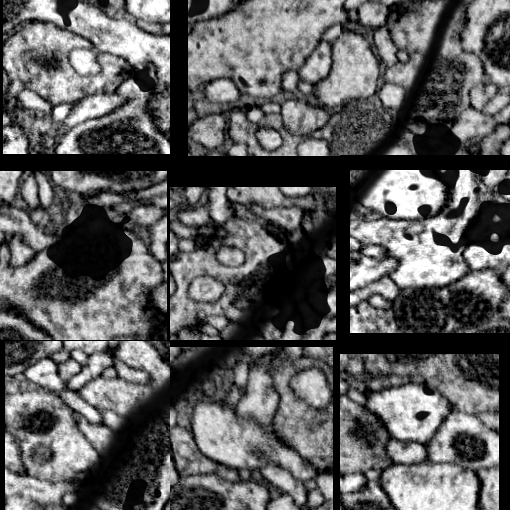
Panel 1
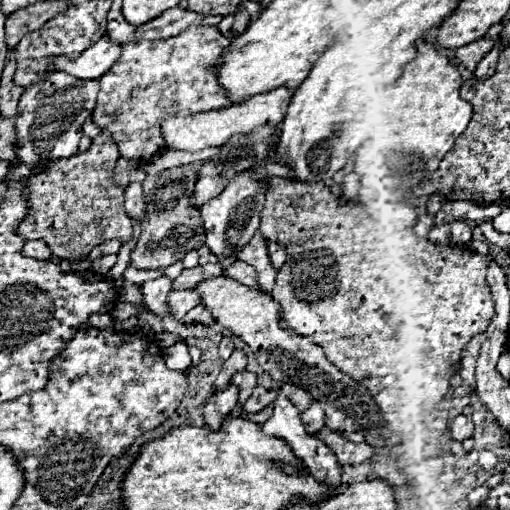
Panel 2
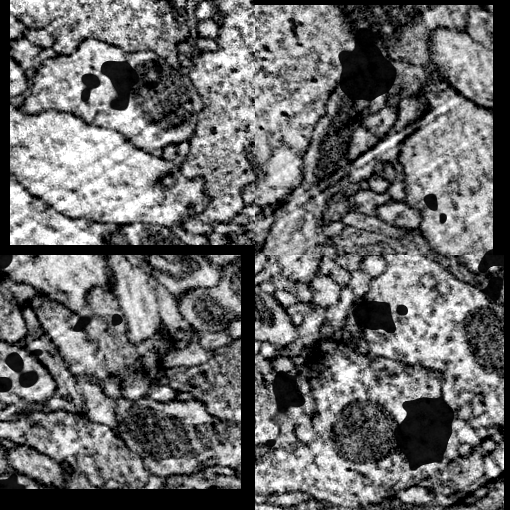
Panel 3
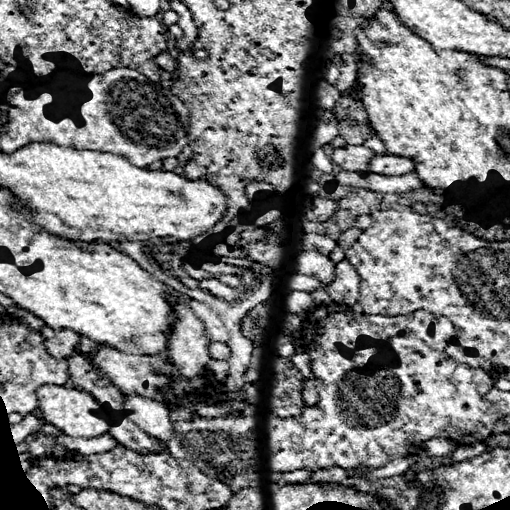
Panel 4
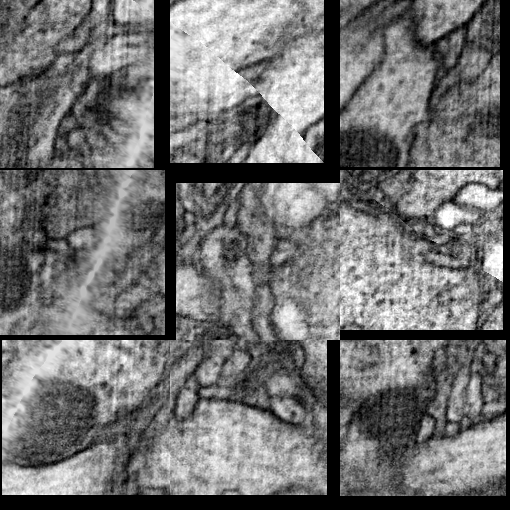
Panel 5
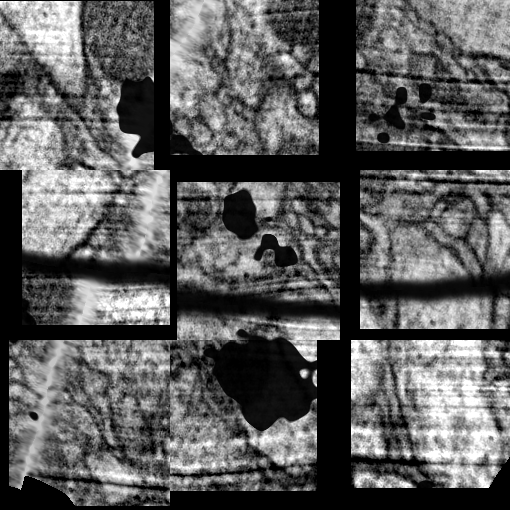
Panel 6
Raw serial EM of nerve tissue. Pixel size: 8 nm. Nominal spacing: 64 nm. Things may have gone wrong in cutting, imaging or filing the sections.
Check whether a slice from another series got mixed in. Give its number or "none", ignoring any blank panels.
1

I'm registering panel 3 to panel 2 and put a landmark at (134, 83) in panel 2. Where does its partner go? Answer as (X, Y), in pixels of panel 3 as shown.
(110, 369)

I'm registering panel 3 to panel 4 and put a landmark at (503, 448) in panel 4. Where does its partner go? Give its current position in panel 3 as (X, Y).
(475, 502)

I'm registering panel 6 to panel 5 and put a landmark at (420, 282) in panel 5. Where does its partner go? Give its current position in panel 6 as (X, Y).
(153, 366)

